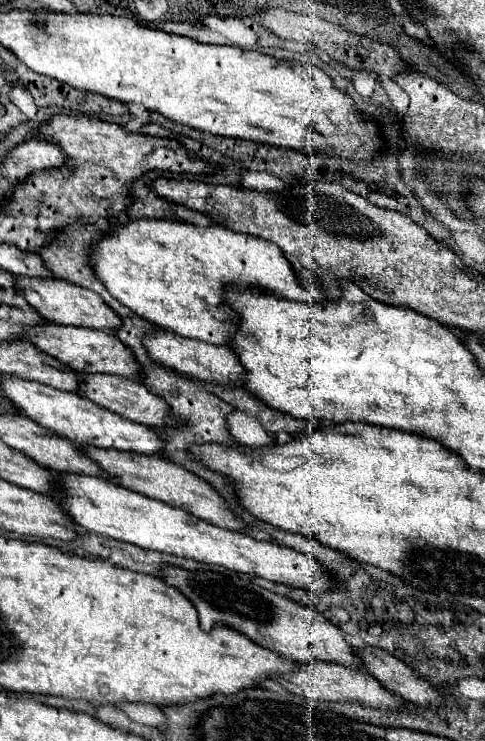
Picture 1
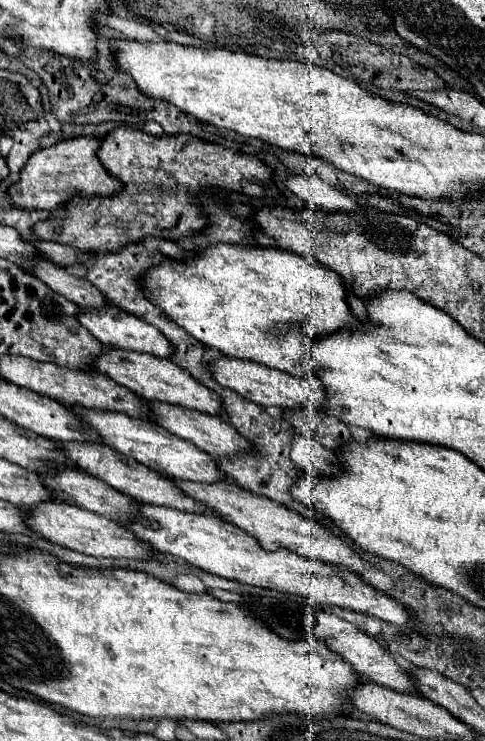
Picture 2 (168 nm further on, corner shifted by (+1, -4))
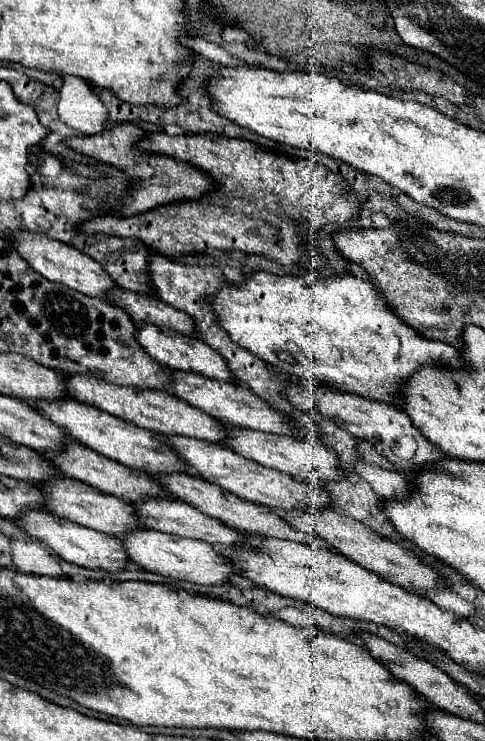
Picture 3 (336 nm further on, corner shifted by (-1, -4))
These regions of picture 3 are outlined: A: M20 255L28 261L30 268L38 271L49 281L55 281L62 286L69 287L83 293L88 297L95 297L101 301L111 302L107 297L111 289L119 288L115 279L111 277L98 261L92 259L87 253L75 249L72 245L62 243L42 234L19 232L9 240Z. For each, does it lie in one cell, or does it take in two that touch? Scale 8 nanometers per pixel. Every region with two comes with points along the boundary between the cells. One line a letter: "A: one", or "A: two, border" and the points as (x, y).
A: one

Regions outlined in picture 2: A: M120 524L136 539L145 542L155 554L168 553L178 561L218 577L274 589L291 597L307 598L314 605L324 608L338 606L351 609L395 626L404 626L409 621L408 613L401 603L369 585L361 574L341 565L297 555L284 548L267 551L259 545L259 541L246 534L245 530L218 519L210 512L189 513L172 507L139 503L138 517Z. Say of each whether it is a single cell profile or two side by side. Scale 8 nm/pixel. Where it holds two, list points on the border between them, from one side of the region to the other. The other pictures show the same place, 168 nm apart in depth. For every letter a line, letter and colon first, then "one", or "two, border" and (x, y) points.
A: one

